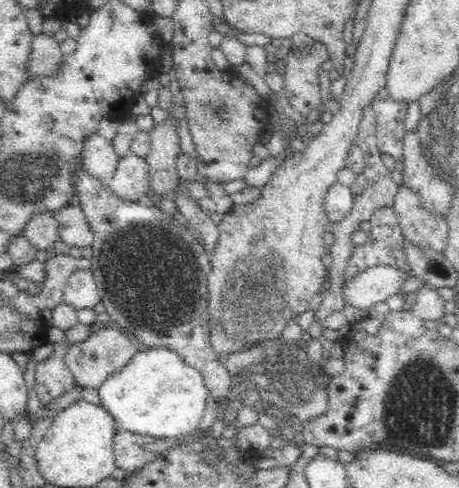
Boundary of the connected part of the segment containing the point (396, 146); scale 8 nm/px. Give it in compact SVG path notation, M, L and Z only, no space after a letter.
M387 87L380 88L372 100L376 114L376 141L382 154L389 154L394 160L403 160L403 138L405 115L408 104L391 98Z

